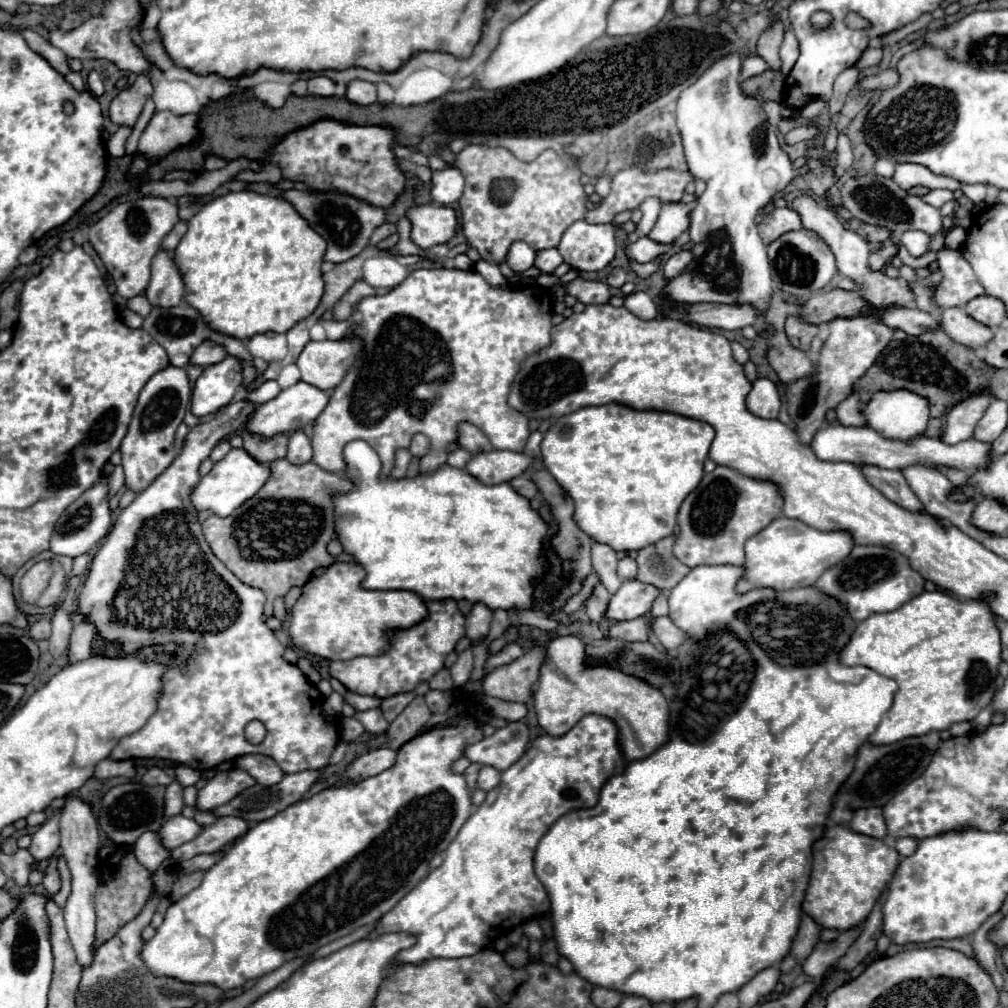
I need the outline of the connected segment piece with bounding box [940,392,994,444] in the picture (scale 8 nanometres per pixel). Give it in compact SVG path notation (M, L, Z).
M982 392L982 394L974 394L968 400L956 404L948 412L946 430L944 430L944 434L942 434L940 440L948 442L948 444L956 444L956 442L964 442L964 440L972 438L976 422L982 418L984 410L988 408L988 404L992 400L994 400L992 396L988 396L986 392Z

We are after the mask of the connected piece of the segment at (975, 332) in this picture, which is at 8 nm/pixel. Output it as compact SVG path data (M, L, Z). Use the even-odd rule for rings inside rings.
M946 308L946 310L942 310L940 312L940 324L942 324L944 332L954 342L960 342L960 344L964 344L968 348L986 346L994 338L992 328L976 322L962 308Z

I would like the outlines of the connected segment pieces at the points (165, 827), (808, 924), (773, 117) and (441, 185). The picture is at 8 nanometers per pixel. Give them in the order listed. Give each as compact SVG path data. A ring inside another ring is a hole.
M178 814L178 816L166 818L166 822L162 824L162 828L156 836L160 838L160 844L166 850L174 850L176 846L182 846L184 842L190 842L194 836L198 836L200 830L202 830L200 824L196 824L194 820Z
M802 914L802 922L800 922L800 928L794 938L790 954L794 954L794 958L798 962L804 962L808 958L808 954L812 952L814 944L818 942L818 936L820 936L820 926L810 916Z
M767 102L764 109L767 115L767 122L776 126L779 120L782 118L781 104L779 102Z
M446 166L444 170L434 172L430 182L432 182L430 196L434 202L448 206L448 204L454 204L460 200L462 190L464 190L464 176L458 168Z

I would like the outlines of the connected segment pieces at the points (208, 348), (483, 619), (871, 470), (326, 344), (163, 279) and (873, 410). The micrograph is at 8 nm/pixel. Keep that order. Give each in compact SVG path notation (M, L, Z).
M204 340L192 354L190 364L196 366L210 366L210 364L218 364L228 356L228 352L224 350L224 346L220 346L218 342L212 340Z
M474 604L474 608L470 610L470 614L466 616L466 636L470 640L480 640L488 634L490 628L490 620L492 620L492 610L484 604Z
M862 464L860 470L862 470L864 478L894 504L898 504L910 512L916 512L916 514L926 514L922 502L910 490L910 486L900 470L886 470L886 468L868 466L868 464Z
M360 338L308 342L296 360L302 374L300 380L320 390L332 390L340 384L360 350Z
M160 250L150 266L150 282L146 298L152 306L182 306L184 282L180 270L174 266L172 254Z
M908 390L876 392L872 400L862 406L862 414L866 416L870 428L874 428L884 438L894 438L894 440L910 440L910 438L922 436L930 418L926 398L920 398L918 394L912 394Z

